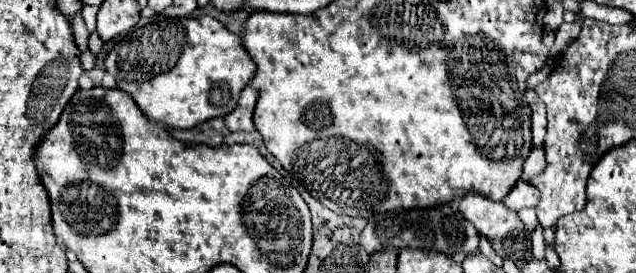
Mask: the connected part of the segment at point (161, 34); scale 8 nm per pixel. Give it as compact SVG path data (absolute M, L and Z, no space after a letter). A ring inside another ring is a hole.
M157 17L133 29L105 57L105 71L127 91L137 107L155 123L191 129L213 117L229 115L239 93L255 75L255 63L243 49L241 37L225 29L217 19L203 17Z

